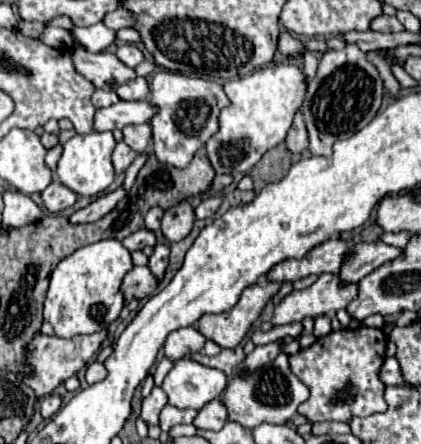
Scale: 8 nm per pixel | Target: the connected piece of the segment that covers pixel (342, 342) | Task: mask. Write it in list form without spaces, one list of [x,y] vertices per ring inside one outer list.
[[[342,328],[290,356],[292,372],[310,388],[310,398],[298,408],[298,414],[306,416],[310,422],[350,422],[356,416],[384,412],[388,408],[384,400],[386,386],[378,378],[378,372],[386,356],[386,342],[388,336],[382,328]]]

